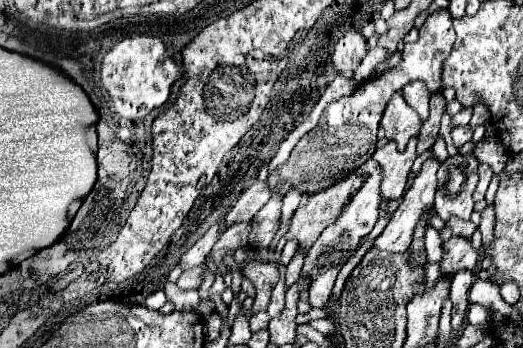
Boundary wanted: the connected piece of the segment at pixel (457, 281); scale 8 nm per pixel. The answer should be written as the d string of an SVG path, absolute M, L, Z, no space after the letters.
M459 270L459 274L453 276L451 282L451 292L449 298L453 302L453 314L451 314L451 324L453 330L461 330L467 306L469 306L469 288L473 284L473 272L471 270Z

